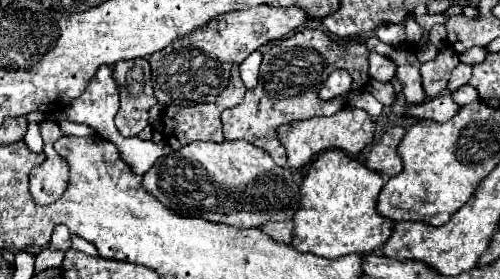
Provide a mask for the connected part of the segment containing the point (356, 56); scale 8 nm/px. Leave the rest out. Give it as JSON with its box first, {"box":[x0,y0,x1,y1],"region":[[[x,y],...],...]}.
{"box":[222,30,370,166],"region":[[[300,30],[290,38],[278,40],[262,60],[260,80],[254,90],[248,90],[244,100],[222,112],[222,132],[226,140],[246,140],[262,150],[266,150],[278,166],[286,166],[286,150],[278,142],[276,130],[286,122],[308,120],[314,116],[332,116],[346,106],[344,98],[322,102],[318,98],[318,88],[334,70],[350,72],[354,88],[364,88],[370,80],[368,76],[368,48],[364,44],[352,44],[348,48],[336,48],[336,44],[320,30]]]}

